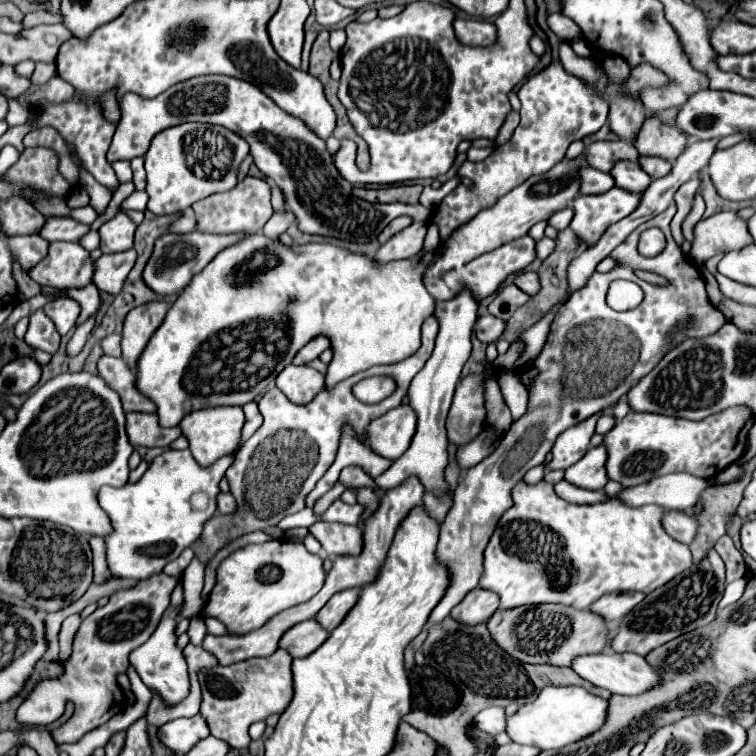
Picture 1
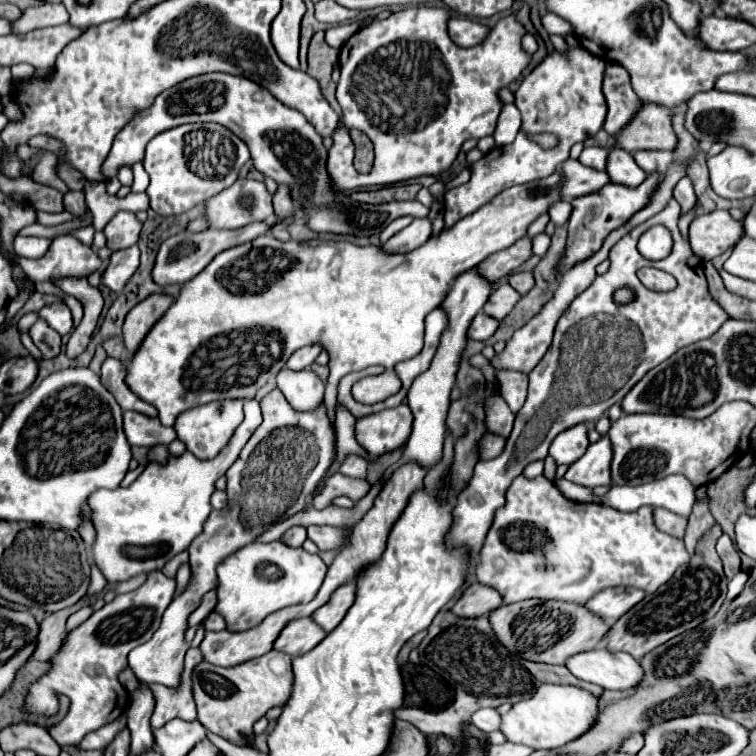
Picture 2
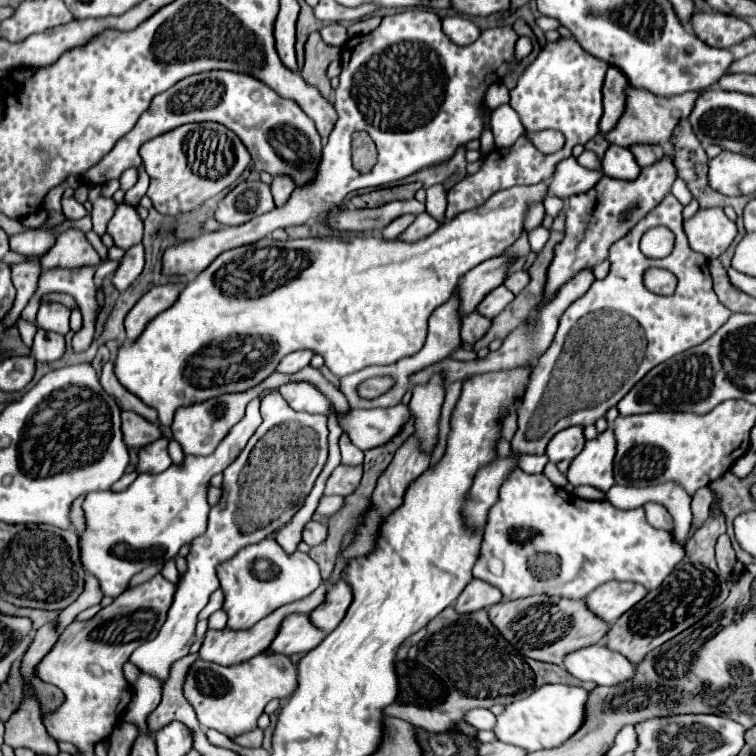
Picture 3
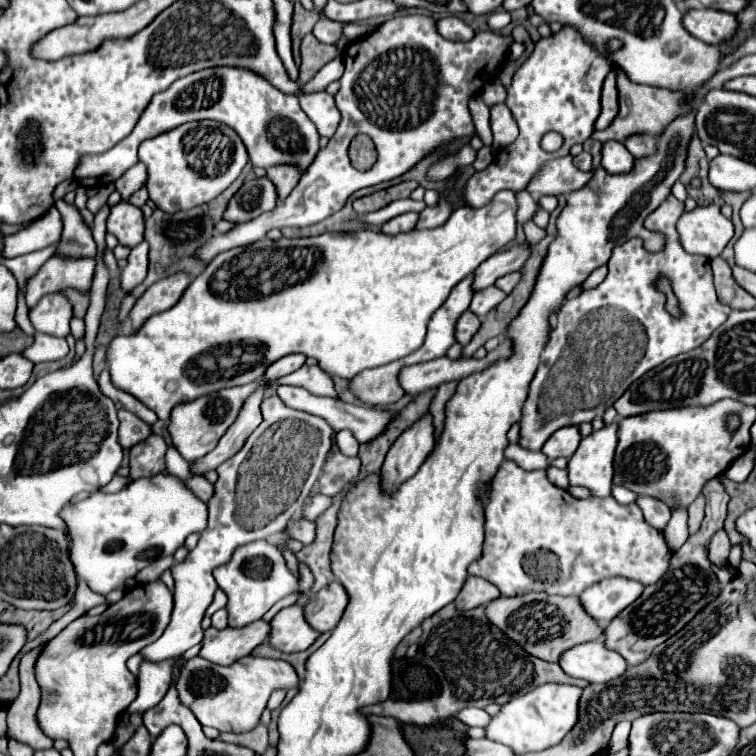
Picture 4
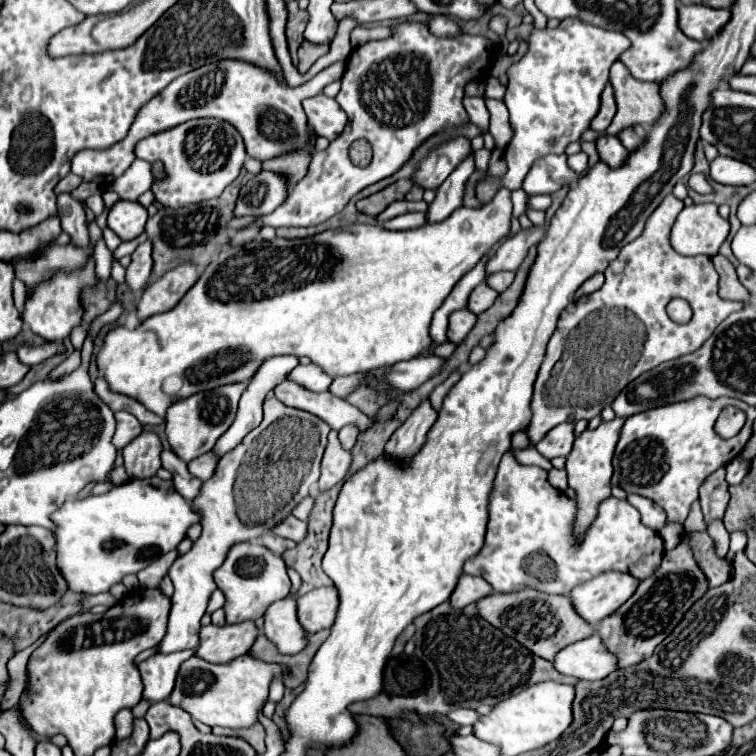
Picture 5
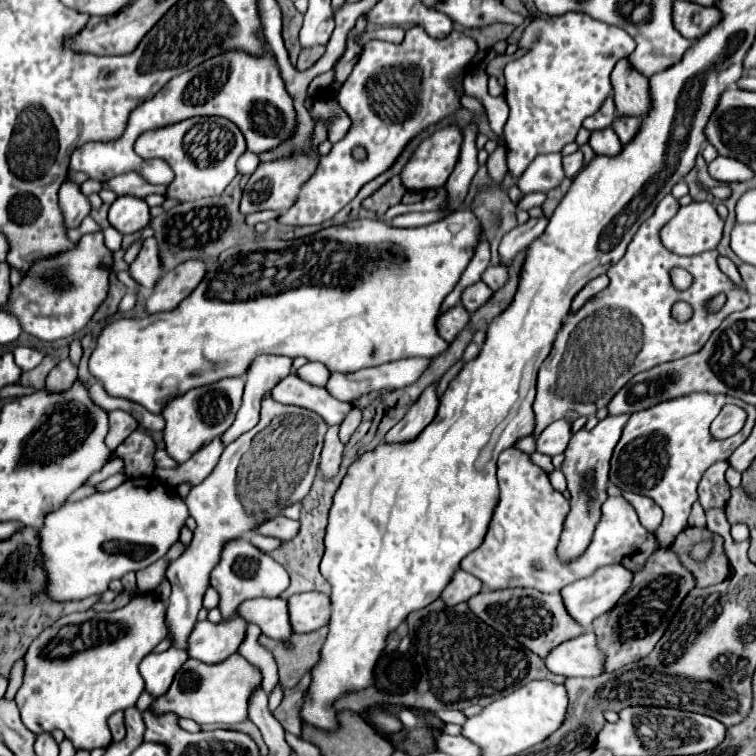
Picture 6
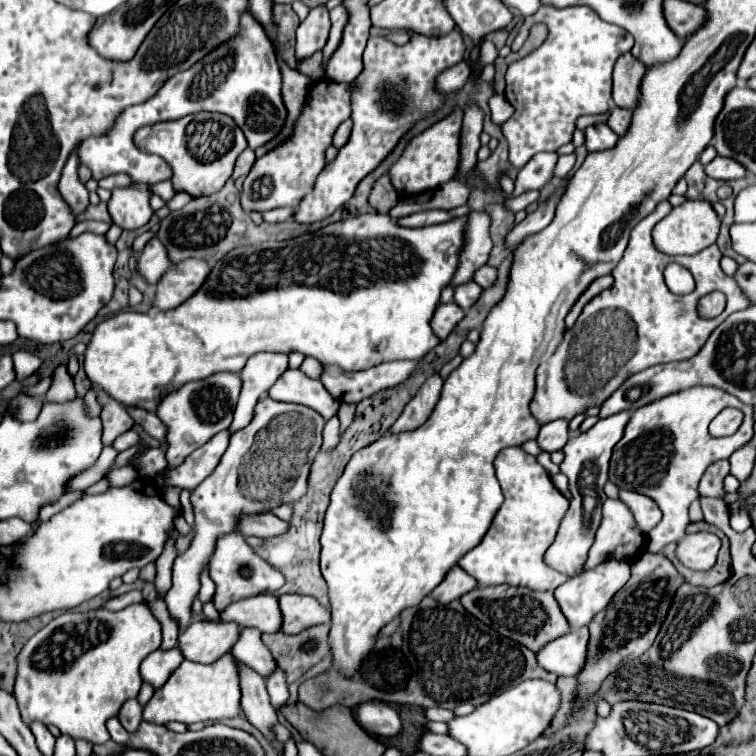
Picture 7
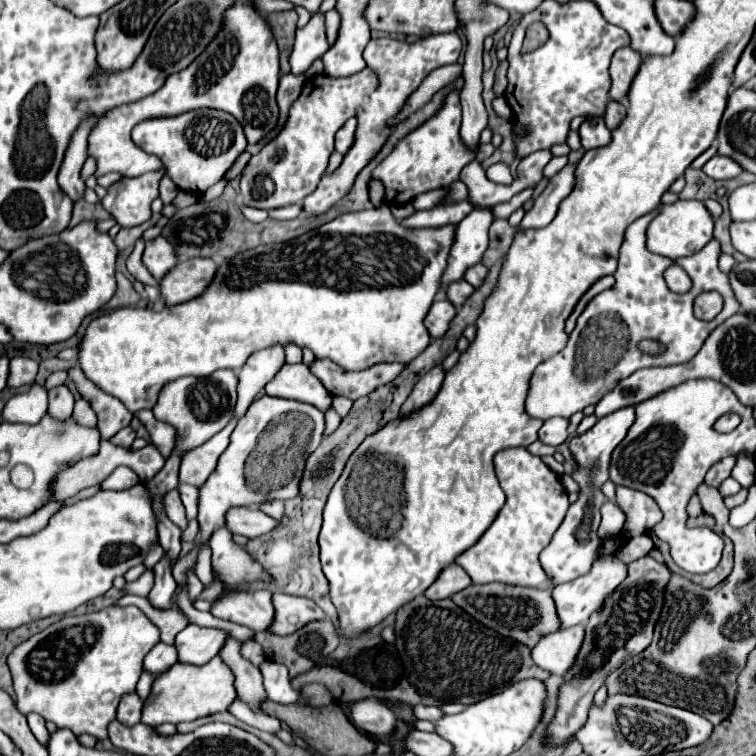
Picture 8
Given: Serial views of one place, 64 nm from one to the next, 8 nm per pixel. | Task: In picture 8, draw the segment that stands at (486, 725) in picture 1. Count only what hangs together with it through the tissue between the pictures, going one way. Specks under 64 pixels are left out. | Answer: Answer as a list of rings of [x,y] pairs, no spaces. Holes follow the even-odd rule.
[[[414,706],[414,716],[420,718],[420,720],[434,722],[434,720],[440,720],[442,714],[444,712],[440,708],[436,708],[436,706]]]

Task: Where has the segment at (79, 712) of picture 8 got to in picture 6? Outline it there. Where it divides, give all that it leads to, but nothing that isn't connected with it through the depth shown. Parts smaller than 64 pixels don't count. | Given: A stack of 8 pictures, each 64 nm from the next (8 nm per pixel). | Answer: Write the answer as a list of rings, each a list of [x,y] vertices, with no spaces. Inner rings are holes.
[[[136,594],[124,608],[112,610],[112,612],[74,612],[70,616],[64,616],[56,620],[52,626],[48,626],[28,648],[26,652],[26,674],[24,684],[16,694],[16,704],[22,714],[22,722],[34,732],[54,732],[62,730],[66,738],[74,744],[76,750],[94,750],[94,748],[106,748],[112,742],[112,732],[108,728],[108,718],[124,708],[130,708],[136,704],[140,694],[144,692],[144,680],[138,672],[140,660],[152,652],[154,646],[164,640],[168,628],[166,628],[166,604],[154,594]],[[64,626],[76,626],[78,634],[74,640],[64,644],[64,640],[58,640],[58,632]]]

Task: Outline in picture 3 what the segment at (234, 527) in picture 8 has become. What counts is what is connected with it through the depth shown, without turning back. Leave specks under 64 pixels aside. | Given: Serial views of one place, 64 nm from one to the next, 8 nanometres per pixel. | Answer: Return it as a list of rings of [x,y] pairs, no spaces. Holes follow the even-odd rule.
[[[310,520],[306,526],[304,526],[304,532],[302,532],[302,540],[310,546],[316,546],[316,544],[322,544],[324,542],[324,536],[328,536],[328,528],[326,524],[318,524],[314,520]]]

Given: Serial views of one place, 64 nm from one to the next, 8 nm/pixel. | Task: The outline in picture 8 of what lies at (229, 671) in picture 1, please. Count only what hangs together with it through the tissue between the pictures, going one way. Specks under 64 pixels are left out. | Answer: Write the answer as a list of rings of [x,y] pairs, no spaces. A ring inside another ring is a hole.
[[[220,656],[212,658],[204,666],[196,666],[196,664],[192,666],[192,664],[178,662],[168,672],[160,674],[154,680],[152,692],[144,700],[142,722],[148,726],[160,726],[164,722],[172,722],[172,724],[192,722],[192,720],[198,720],[204,716],[228,712],[228,708],[232,706],[236,696],[238,694],[234,688],[234,674],[228,668],[228,664],[224,664],[224,660],[220,660]]]

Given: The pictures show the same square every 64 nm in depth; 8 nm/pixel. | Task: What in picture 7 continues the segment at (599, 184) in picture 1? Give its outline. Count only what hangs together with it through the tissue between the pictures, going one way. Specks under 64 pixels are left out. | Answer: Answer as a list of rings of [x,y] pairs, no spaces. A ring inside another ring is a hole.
[[[540,152],[536,154],[520,172],[516,178],[516,188],[514,188],[514,196],[520,196],[528,190],[540,190],[544,188],[554,176],[554,168],[556,168],[556,160],[558,154],[554,152]]]

